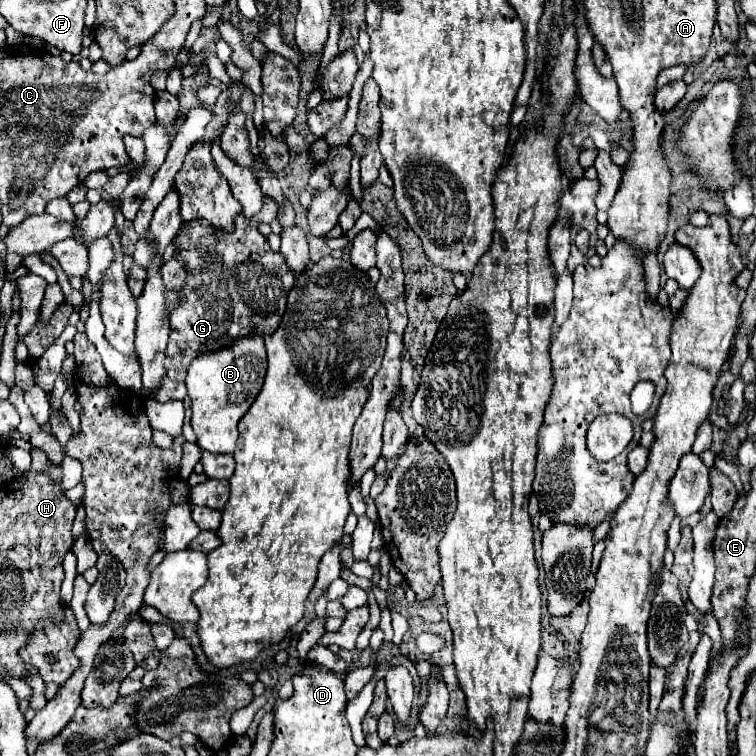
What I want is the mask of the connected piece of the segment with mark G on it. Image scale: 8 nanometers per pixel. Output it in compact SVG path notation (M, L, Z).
M265 196L263 208L253 218L247 220L239 214L233 232L211 228L211 224L203 220L191 220L191 224L179 228L173 244L177 246L175 258L187 270L187 288L183 288L183 304L169 316L171 334L165 368L171 380L183 382L189 362L201 352L221 350L239 336L267 336L279 328L295 276L283 256L273 252L267 238L257 230L258 222L268 224L277 215L277 202Z

